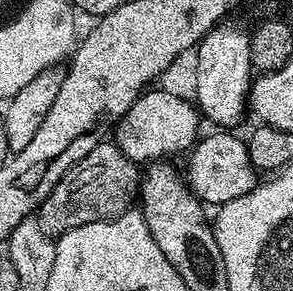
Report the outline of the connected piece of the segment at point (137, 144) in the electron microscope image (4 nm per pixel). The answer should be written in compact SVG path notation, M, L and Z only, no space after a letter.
M147 89L138 95L138 99L124 112L112 130L114 145L135 164L153 164L169 159L170 154L189 151L200 137L198 122L200 111L193 101L185 102L178 94L170 90Z

